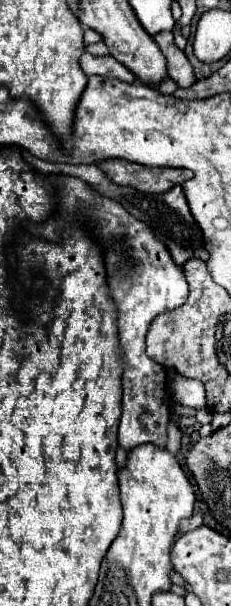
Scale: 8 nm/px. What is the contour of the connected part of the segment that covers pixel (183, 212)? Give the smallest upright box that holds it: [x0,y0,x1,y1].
[24,151,208,265]

